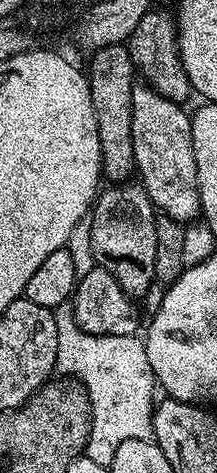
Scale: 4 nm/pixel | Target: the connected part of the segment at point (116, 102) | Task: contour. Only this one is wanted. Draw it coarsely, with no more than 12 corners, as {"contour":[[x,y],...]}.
{"contour":[[128,44],[92,50],[87,68],[101,172],[134,176]]}

